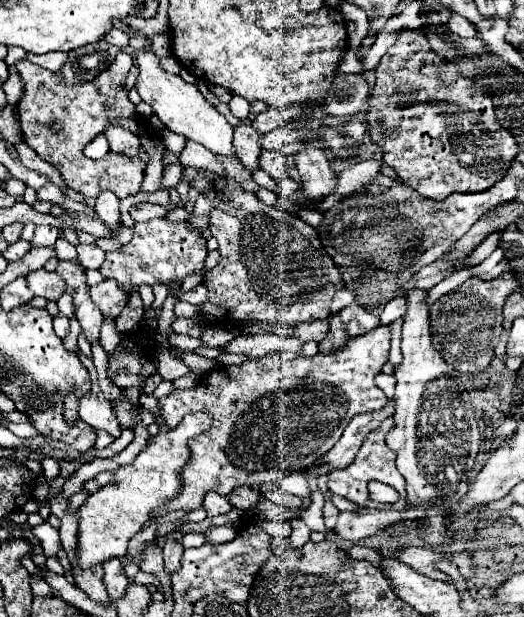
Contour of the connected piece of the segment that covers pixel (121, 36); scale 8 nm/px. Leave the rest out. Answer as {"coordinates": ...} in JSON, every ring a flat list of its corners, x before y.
{"coordinates":[[111,29,111,33,107,33,103,39,107,43,111,43,111,45,117,45,117,47,125,47,127,45,127,35,123,31,119,31,119,29]]}

